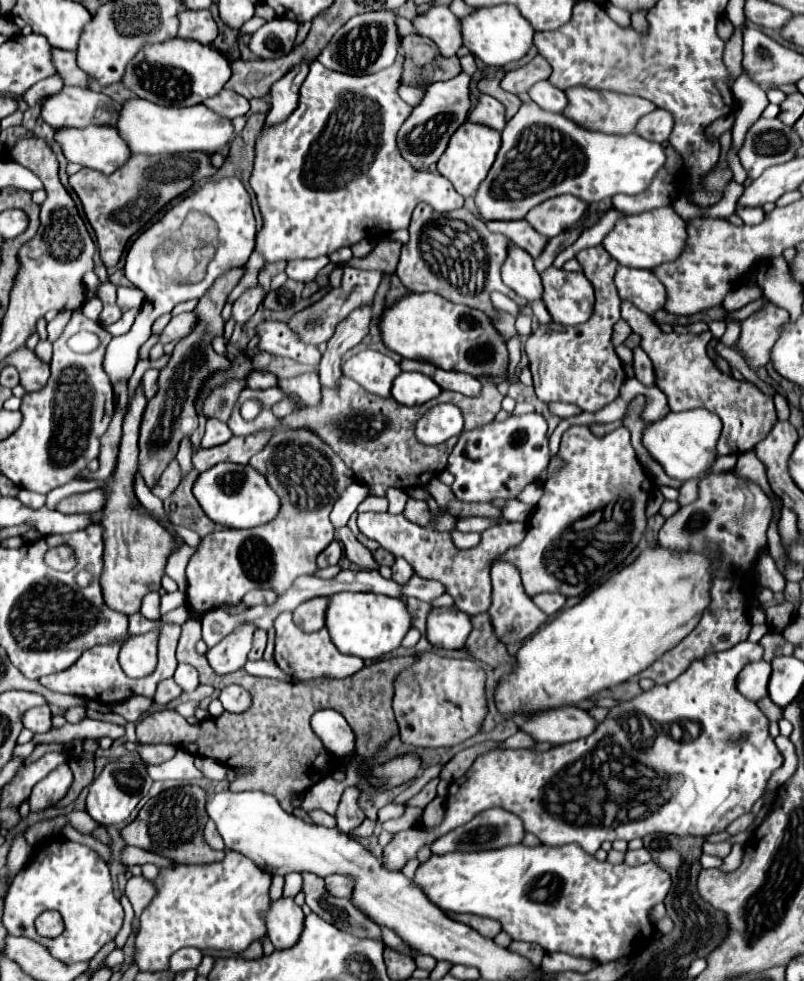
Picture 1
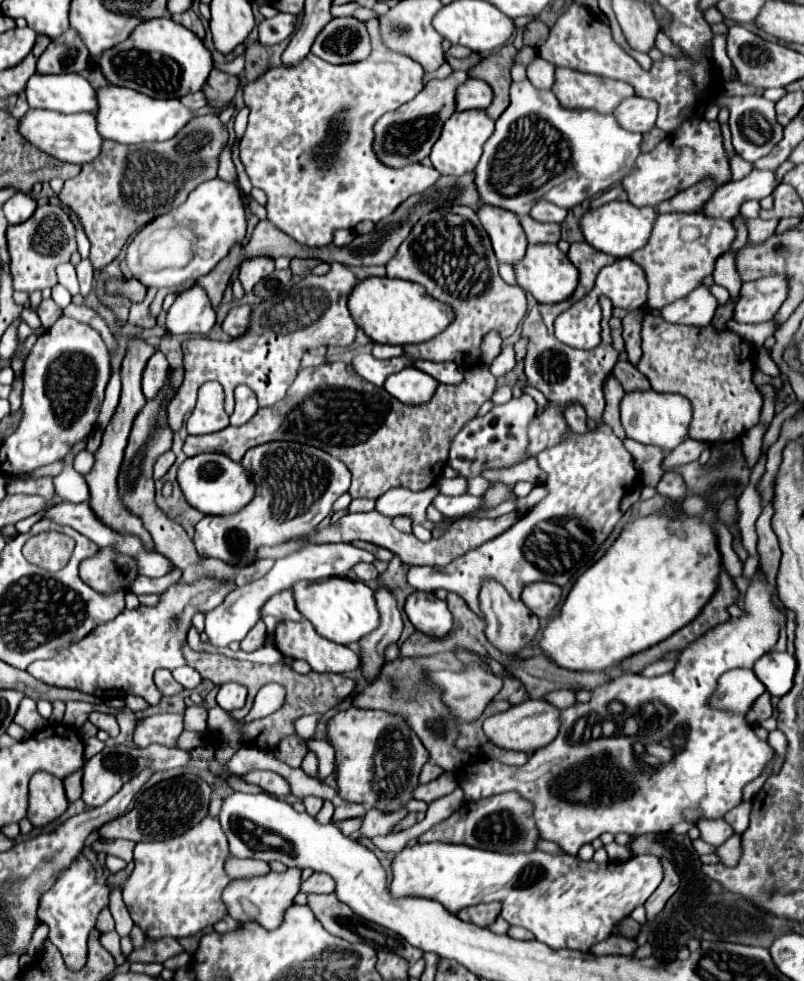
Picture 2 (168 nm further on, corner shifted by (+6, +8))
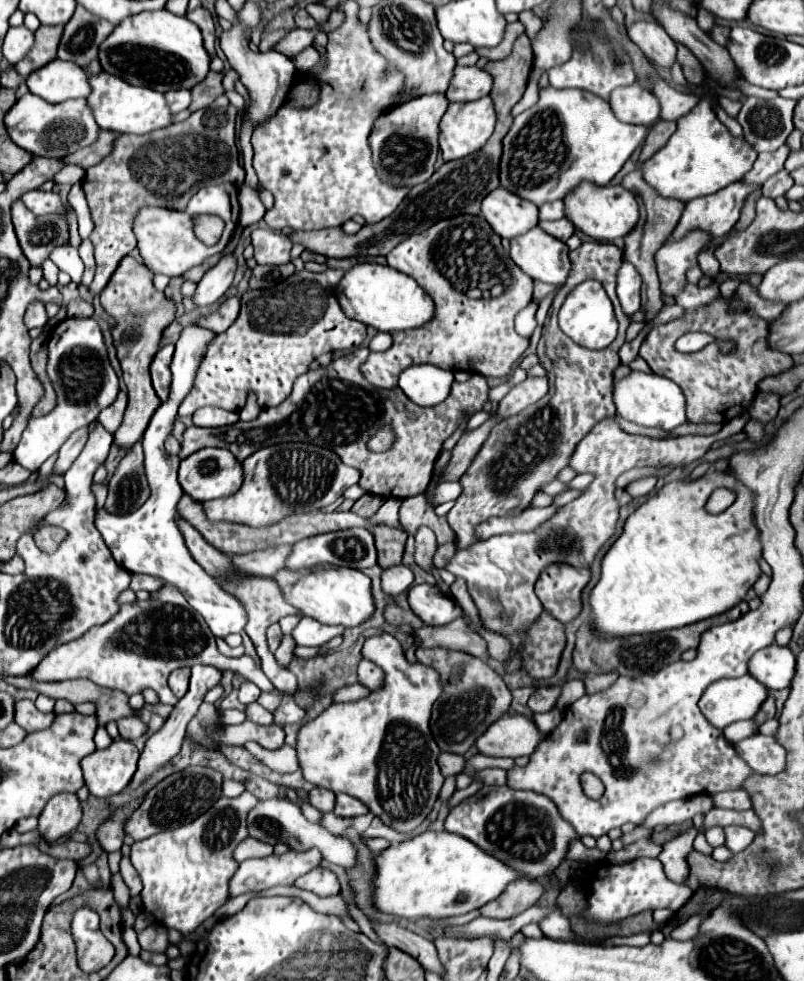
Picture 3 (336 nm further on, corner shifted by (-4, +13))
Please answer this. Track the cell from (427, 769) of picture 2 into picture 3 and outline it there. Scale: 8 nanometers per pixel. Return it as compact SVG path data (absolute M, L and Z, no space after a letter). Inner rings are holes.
M441 753L439 755L439 767L441 767L443 777L459 775L465 769L465 757L455 755L455 753Z

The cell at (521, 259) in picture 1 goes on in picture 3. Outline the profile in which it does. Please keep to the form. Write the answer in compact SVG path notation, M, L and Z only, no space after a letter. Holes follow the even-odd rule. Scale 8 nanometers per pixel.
M497 187L483 199L481 215L493 231L507 241L537 227L539 221L539 209L533 203L509 193L503 187Z

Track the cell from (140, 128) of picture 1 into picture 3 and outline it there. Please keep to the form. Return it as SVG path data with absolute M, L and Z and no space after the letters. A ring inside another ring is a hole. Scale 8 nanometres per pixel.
M99 73L89 79L93 91L89 95L89 105L93 109L95 121L101 129L105 131L115 131L115 133L133 133L133 135L145 135L155 129L165 129L173 123L173 113L165 101L163 93L157 93L149 87L135 87L129 85L127 81L109 75L109 73Z

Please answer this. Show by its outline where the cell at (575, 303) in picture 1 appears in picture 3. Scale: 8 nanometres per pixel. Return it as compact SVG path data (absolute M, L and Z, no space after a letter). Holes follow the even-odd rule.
M539 227L511 239L511 259L531 279L555 287L561 287L571 271L567 245Z

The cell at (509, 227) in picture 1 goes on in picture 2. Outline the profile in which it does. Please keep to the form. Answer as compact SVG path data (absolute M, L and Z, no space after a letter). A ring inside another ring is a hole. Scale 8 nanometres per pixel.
M523 216L521 222L523 222L523 230L527 234L527 240L531 244L537 244L537 242L557 244L561 238L561 224L543 224L543 222L533 220L531 216Z

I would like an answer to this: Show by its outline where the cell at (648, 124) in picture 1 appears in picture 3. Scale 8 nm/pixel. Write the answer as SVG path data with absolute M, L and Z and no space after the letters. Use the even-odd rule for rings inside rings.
M633 83L629 87L617 87L611 93L609 103L619 121L633 123L633 125L647 127L655 123L661 113L659 99L651 91L641 89L639 83Z

